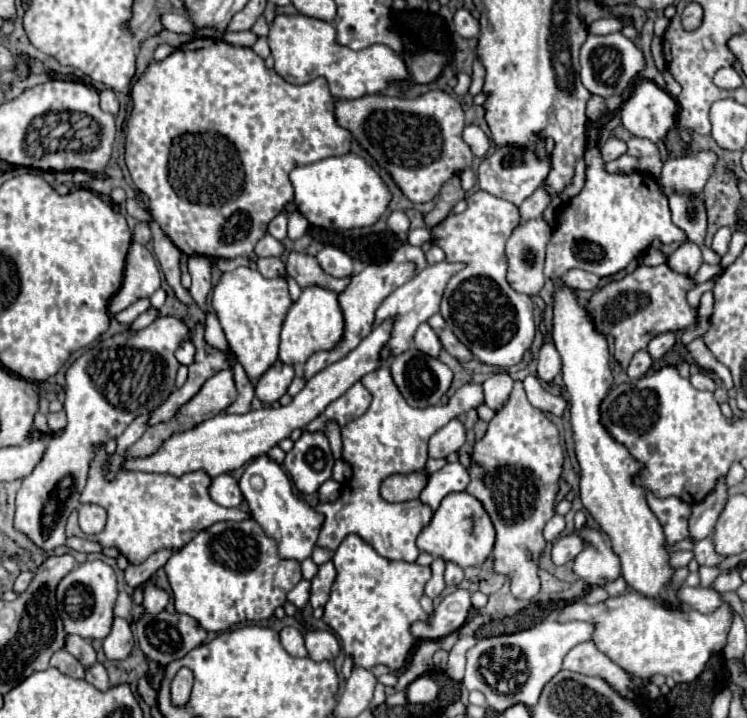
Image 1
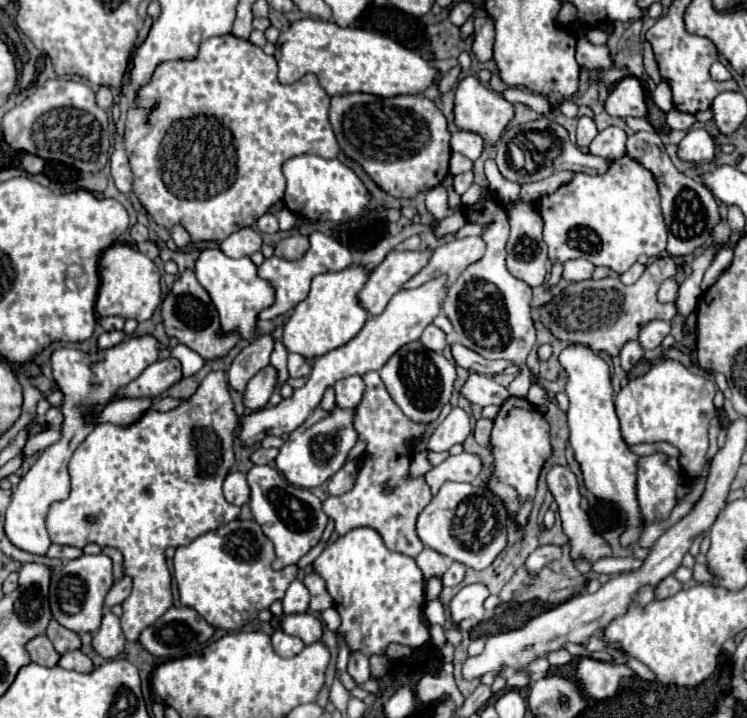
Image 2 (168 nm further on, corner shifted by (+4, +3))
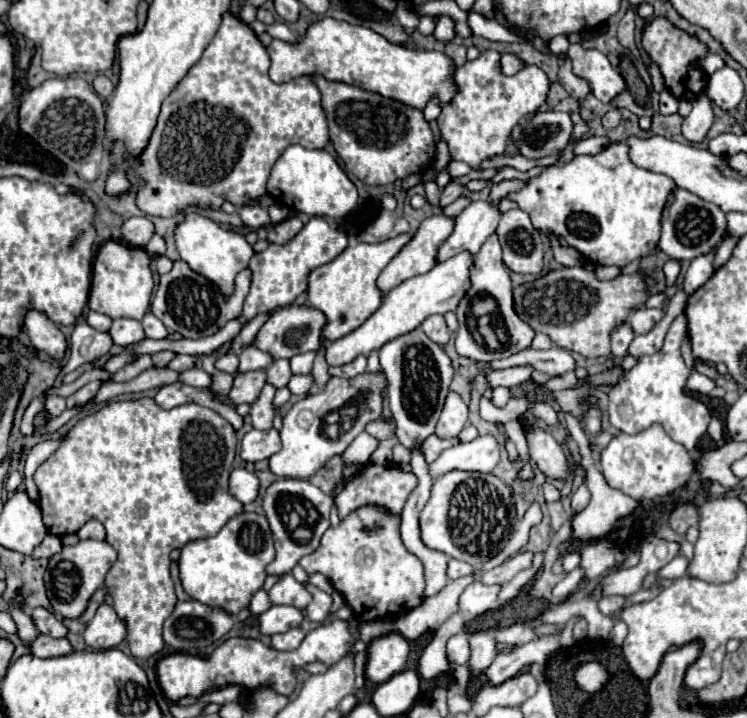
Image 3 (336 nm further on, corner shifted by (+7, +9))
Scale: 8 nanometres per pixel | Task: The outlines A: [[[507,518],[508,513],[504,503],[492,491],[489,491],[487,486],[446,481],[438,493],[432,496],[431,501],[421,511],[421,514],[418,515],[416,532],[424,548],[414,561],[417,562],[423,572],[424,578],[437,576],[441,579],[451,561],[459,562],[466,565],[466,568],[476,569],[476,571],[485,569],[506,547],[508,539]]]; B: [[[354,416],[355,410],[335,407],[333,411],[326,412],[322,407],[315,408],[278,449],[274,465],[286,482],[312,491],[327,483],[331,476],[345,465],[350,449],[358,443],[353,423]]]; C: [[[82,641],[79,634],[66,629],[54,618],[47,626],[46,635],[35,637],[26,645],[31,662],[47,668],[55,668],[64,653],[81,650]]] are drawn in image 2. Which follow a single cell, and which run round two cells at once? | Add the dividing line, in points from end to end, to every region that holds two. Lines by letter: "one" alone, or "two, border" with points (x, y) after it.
A: two, border (424, 548), (433, 548), (450, 561)
B: one
C: two, border (46, 635), (53, 646), (61, 656)

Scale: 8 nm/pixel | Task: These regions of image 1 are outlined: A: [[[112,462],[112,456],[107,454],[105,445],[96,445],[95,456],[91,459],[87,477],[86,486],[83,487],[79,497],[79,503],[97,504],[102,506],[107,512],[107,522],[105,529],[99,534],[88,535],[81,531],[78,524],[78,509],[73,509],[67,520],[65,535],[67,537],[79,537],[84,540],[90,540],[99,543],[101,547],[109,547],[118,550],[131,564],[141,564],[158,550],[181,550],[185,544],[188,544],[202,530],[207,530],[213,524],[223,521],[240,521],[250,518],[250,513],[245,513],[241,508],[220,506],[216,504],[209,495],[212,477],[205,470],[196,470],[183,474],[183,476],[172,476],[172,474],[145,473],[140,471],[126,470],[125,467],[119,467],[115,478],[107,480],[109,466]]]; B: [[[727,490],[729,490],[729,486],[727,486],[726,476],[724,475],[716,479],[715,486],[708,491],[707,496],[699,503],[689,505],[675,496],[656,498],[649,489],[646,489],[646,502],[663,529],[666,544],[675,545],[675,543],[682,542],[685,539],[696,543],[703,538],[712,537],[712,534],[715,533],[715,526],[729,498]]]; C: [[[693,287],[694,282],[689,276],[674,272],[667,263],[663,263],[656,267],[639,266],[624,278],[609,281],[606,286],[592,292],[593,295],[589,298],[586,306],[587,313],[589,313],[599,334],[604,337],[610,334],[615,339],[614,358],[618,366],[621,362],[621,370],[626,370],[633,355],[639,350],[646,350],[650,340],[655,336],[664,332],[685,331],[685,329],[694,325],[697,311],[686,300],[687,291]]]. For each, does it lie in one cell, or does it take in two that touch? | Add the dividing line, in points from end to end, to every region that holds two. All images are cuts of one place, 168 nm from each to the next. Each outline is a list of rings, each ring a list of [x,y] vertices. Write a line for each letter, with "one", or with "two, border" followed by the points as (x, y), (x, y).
A: one
B: two, border (692, 505), (687, 518), (688, 538)
C: one

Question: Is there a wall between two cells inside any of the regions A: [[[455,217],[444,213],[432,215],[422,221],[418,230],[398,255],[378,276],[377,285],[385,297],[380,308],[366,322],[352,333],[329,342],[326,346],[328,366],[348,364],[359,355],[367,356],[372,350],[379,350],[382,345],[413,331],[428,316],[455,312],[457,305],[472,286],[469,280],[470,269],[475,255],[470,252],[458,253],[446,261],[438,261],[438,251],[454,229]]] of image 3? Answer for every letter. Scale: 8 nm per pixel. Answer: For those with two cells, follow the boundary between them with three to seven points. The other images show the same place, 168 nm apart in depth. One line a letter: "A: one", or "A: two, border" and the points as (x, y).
A: two, border (439, 262), (426, 272), (402, 280), (385, 294)

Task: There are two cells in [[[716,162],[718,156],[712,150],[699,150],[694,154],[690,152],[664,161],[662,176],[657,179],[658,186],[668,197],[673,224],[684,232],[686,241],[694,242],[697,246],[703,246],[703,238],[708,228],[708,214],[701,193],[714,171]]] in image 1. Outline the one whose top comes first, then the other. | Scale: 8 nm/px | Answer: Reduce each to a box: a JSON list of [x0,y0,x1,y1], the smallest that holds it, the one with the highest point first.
[[657,150,718,195],[667,191,708,246]]

